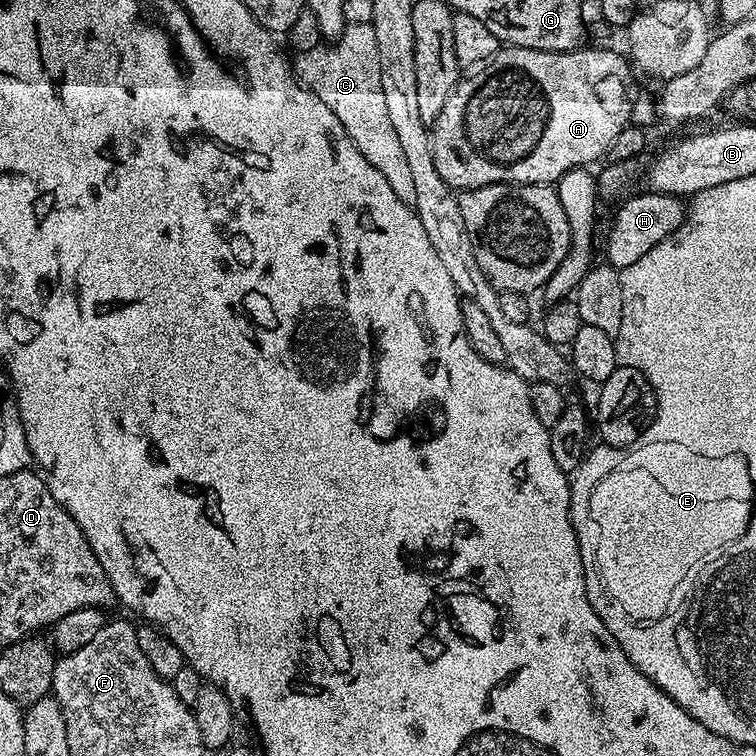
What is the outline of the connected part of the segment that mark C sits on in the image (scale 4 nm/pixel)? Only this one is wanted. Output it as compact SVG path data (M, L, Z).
M348 24L337 41L297 53L292 65L293 75L337 115L351 141L365 154L366 160L381 171L386 182L393 187L394 194L414 205L415 185L411 169L403 156L402 145L391 125L386 98L383 97L378 40L372 24Z

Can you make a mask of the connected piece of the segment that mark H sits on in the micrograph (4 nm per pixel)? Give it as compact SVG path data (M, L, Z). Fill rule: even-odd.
M640 190L637 196L631 196L629 195L623 201L625 204L617 210L616 217L613 218L612 225L608 228L608 241L604 244L604 252L608 255L605 256L607 263L617 270L626 266L634 266L638 258L650 254L650 250L658 246L658 242L662 242L680 229L680 224L686 215L686 208L681 197L667 196L661 192L647 190Z

